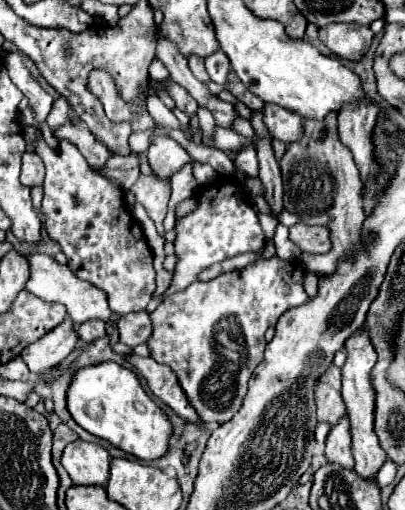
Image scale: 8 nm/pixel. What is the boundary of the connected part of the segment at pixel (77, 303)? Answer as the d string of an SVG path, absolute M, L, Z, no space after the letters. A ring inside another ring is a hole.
M30 252L30 254L26 254L26 260L28 260L28 266L30 266L30 278L26 282L26 290L36 294L40 300L64 304L66 312L70 314L74 324L82 324L82 322L92 320L92 318L100 318L100 320L106 322L110 318L110 308L108 308L108 302L106 302L106 294L100 288L92 286L90 282L84 282L84 280L76 278L68 266L58 264L54 258L50 258L46 254Z

